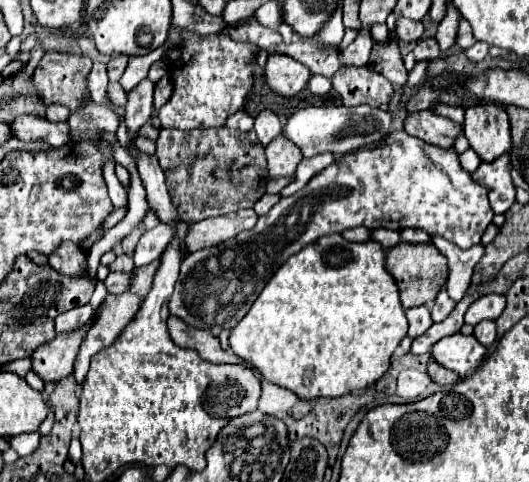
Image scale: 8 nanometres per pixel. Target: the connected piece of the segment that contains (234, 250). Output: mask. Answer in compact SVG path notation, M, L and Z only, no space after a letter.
M399 130L373 150L357 150L333 162L329 168L313 176L303 190L283 198L271 208L269 214L259 216L253 230L245 230L227 242L211 246L209 250L187 254L181 262L175 292L169 300L169 314L179 316L193 328L209 330L213 336L219 336L221 330L231 330L249 312L249 308L269 282L269 274L273 276L275 270L291 254L297 254L303 246L315 242L321 236L343 232L355 226L365 226L369 230L389 228L397 232L403 228L421 228L427 234L447 238L459 248L471 248L481 242L481 236L491 220L493 210L489 206L489 200L485 198L485 188L477 186L477 182L469 178L469 172L461 168L457 152L453 148L441 150L405 134L405 130Z

